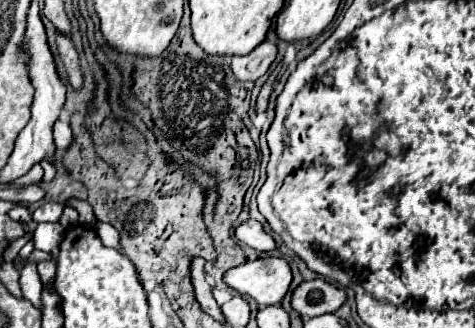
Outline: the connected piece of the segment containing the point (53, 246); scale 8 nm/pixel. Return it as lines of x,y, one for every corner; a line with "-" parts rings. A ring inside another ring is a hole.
39,222
35,232
33,232
33,240
35,246
39,250
49,252
53,258
57,256
59,250
59,242
63,238
63,226
61,224
49,224
49,222
-
39,242
39,244
37,244

